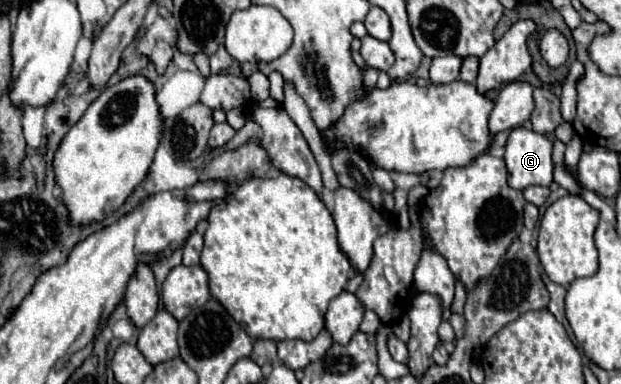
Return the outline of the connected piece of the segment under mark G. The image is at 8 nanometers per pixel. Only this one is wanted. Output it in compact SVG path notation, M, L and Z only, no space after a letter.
M515 127L505 145L509 185L525 189L529 185L549 185L553 181L553 143L533 129Z

